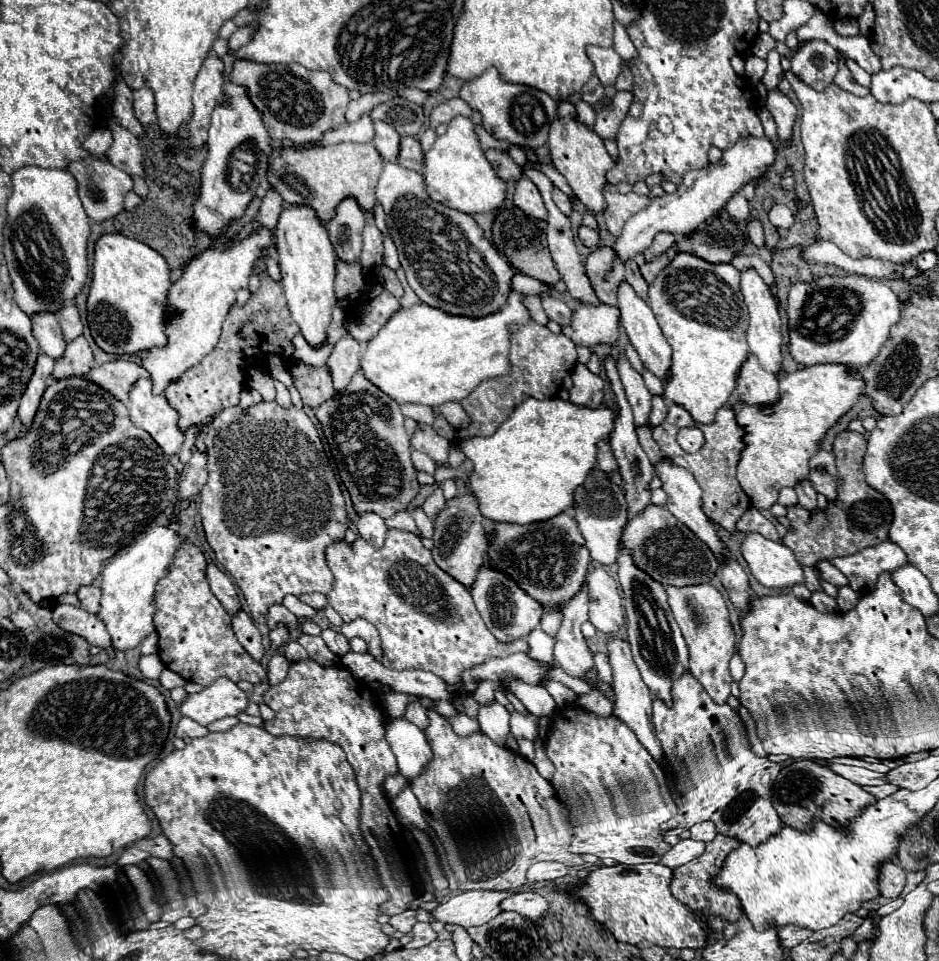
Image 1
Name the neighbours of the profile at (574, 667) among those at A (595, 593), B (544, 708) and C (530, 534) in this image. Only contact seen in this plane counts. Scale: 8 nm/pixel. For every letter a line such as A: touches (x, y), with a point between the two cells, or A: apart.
A: touches (588, 602)
B: apart
C: touches (573, 597)

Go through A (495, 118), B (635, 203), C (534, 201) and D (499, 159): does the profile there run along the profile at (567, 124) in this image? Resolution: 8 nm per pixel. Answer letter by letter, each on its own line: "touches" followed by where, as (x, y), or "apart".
A: touches (551, 122)
B: touches (603, 198)
C: apart
D: apart

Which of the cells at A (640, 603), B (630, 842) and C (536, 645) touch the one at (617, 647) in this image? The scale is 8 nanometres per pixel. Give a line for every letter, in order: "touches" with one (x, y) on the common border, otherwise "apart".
A: touches (637, 667)
B: touches (638, 739)
C: apart

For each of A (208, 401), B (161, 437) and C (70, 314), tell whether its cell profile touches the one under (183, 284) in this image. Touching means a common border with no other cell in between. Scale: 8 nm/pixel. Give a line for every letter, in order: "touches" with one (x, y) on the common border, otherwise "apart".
A: touches (205, 355)
B: touches (151, 388)
C: apart

